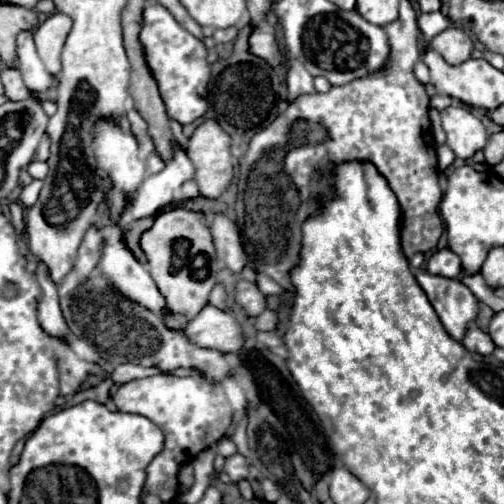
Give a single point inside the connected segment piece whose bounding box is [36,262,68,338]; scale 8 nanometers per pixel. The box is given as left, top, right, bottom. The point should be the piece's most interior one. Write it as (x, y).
(49, 313)

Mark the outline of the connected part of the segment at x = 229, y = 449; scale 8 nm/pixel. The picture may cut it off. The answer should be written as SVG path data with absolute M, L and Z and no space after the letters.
M222 438L222 440L218 440L216 444L214 444L214 452L216 454L220 454L220 456L232 456L234 452L236 452L236 444L230 440L230 438Z

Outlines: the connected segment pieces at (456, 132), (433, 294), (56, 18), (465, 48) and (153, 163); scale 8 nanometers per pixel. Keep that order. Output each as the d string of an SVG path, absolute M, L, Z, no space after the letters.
M458 104L442 110L442 128L448 136L446 144L452 148L456 158L470 160L478 150L486 146L488 134L484 124L470 110Z
M418 270L416 280L426 292L446 332L460 342L468 330L468 324L474 322L480 312L476 296L460 280L434 276L426 270Z
M56 12L34 32L34 42L36 42L38 54L40 54L46 70L54 76L60 72L60 54L62 54L62 46L66 42L70 28L72 28L70 16Z
M446 28L438 36L432 38L430 48L436 50L448 64L456 66L470 58L470 52L474 48L470 36L460 28Z
M152 150L146 156L146 170L148 170L148 174L158 174L158 172L164 170L164 166L166 166L166 162L164 162L164 158L156 150Z

